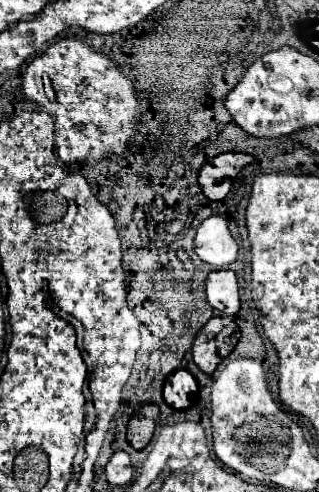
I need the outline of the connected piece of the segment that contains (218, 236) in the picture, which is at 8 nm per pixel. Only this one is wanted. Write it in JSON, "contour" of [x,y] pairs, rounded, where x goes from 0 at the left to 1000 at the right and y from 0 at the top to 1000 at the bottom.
{"contour":[[[661,437],[624,457],[605,506],[630,530],[655,535],[674,547],[705,547],[743,526],[749,514],[749,502],[724,482],[712,449],[687,437]]]}

